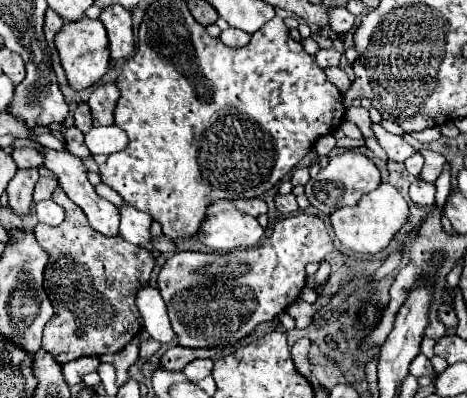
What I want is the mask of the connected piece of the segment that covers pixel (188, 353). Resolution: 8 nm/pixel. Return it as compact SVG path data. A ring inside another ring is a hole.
M171 346L161 356L161 368L165 370L183 370L191 360L197 358L211 358L215 360L219 356L217 348L183 348L183 346Z

